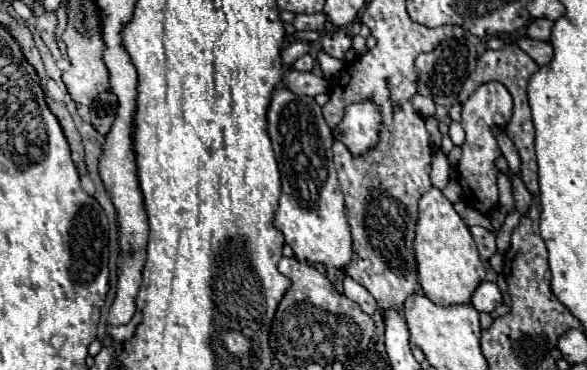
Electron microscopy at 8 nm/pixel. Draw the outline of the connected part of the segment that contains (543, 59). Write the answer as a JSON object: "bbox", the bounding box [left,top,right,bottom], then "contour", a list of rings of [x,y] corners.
{"bbox":[517,38,553,66],"contour":[[[521,38],[521,40],[517,40],[517,46],[523,52],[527,52],[539,66],[545,66],[553,58],[553,48],[549,42],[541,42],[541,40],[533,40],[533,38]]]}

